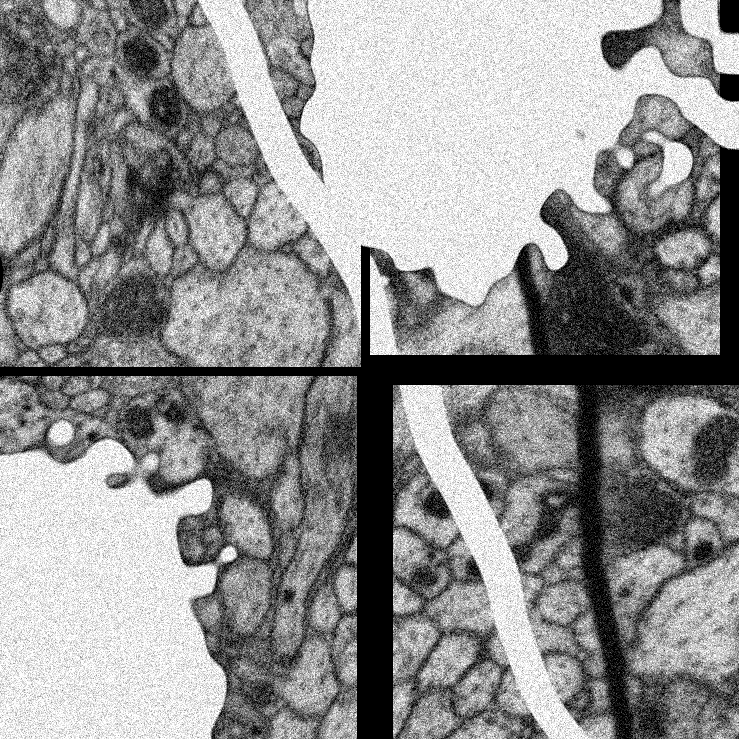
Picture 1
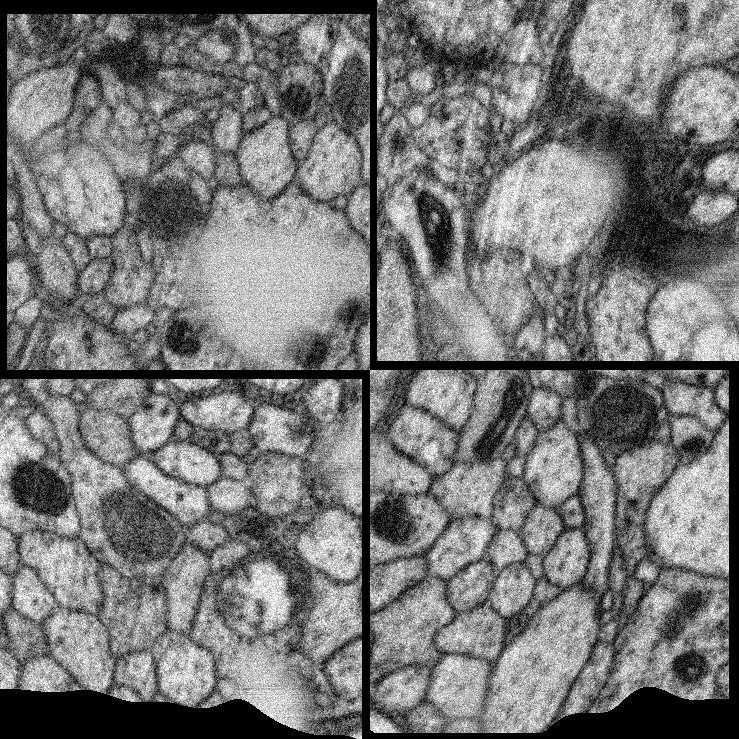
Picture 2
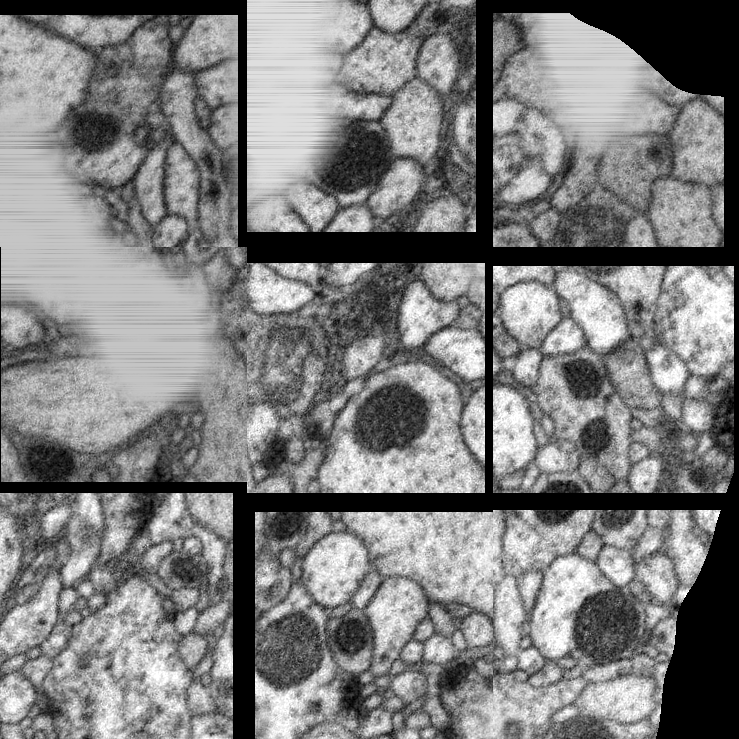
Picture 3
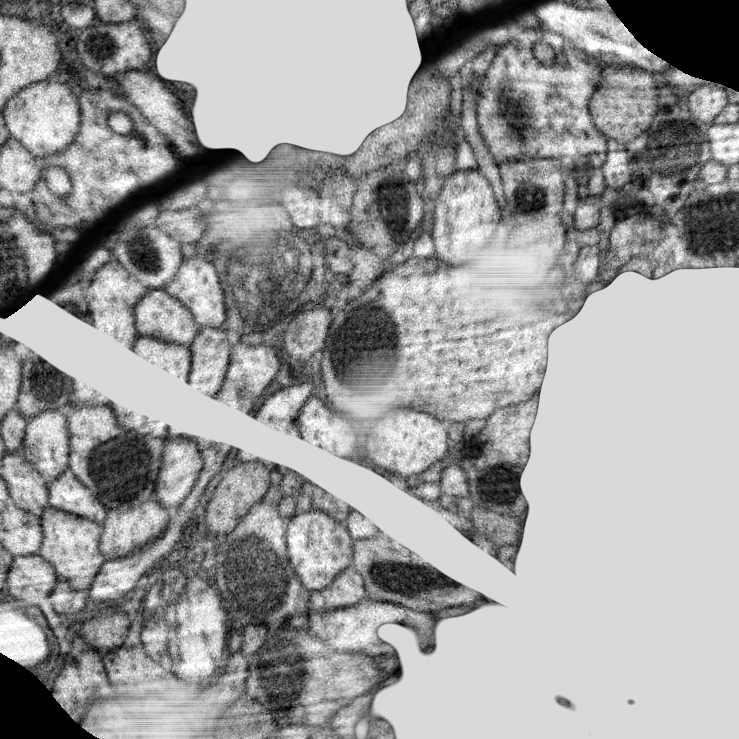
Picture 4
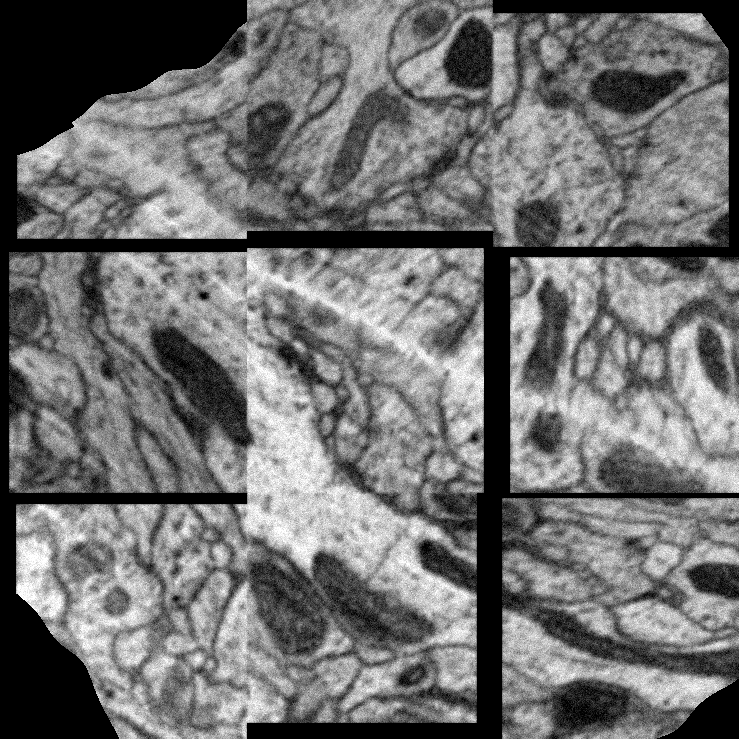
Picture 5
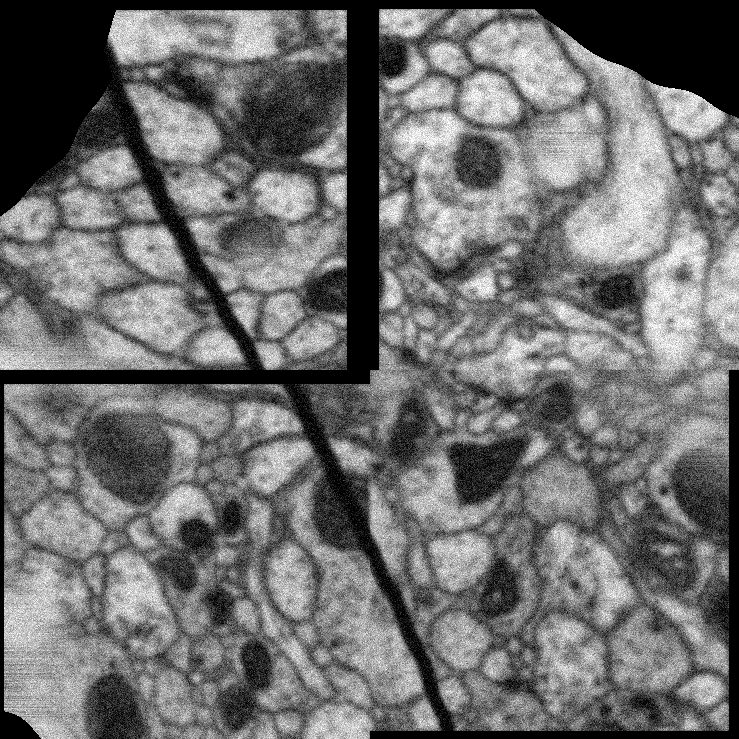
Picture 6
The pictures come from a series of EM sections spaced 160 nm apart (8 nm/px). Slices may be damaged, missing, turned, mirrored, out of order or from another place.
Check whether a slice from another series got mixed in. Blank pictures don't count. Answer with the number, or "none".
5

